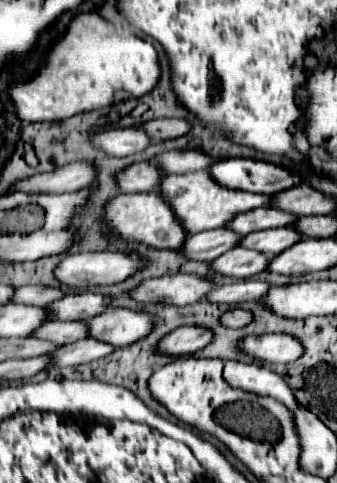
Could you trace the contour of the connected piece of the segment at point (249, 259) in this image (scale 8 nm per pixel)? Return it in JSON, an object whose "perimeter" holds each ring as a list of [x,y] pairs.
{"perimeter":[[[231,249],[229,253],[217,257],[211,267],[217,273],[235,277],[235,279],[247,279],[257,273],[265,271],[265,265],[269,265],[269,257],[265,253],[253,253],[253,249]]]}

